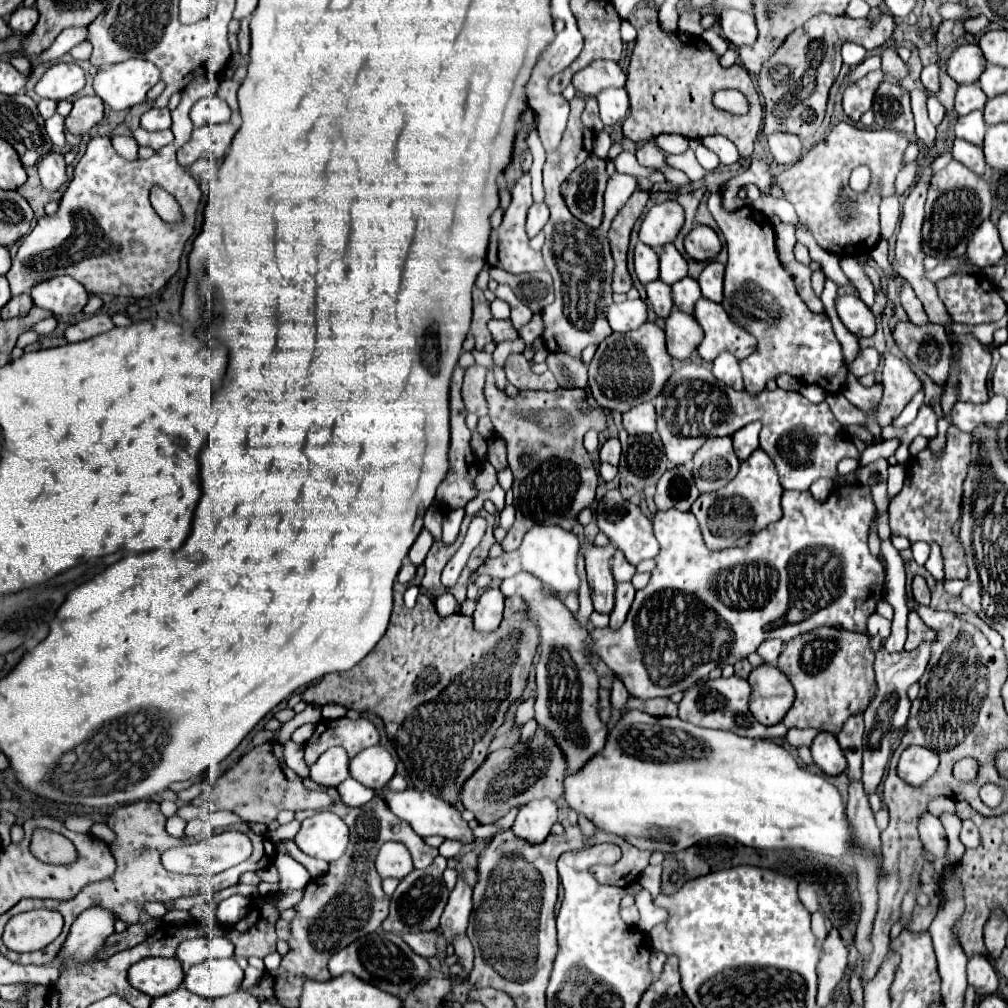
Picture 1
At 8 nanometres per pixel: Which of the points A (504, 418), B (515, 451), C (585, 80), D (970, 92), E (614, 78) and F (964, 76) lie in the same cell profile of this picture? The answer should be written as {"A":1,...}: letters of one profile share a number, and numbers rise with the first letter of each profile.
{"A":1,"B":1,"C":2,"D":3,"E":2,"F":4}

